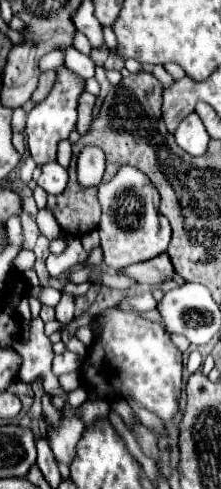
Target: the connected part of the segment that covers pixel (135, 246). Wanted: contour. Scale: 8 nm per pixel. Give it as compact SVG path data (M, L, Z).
M129 165L121 167L109 183L99 185L99 201L103 207L99 223L101 247L105 253L105 265L111 271L121 273L129 265L143 263L167 251L171 227L169 221L159 213L159 193L143 171Z

